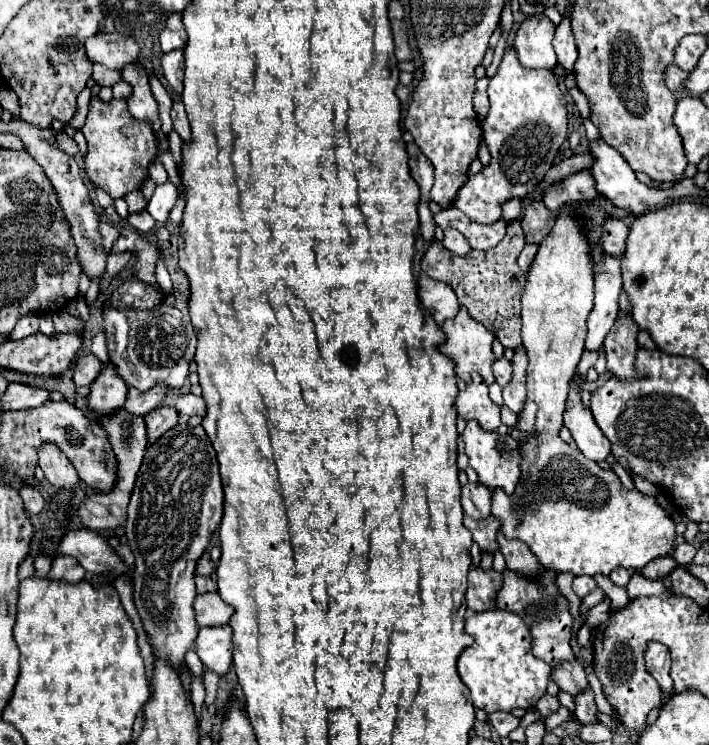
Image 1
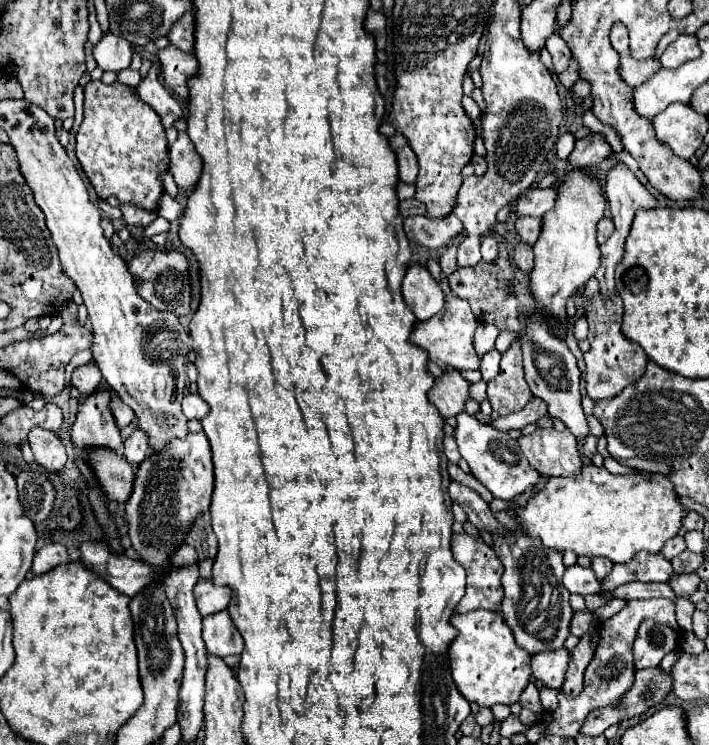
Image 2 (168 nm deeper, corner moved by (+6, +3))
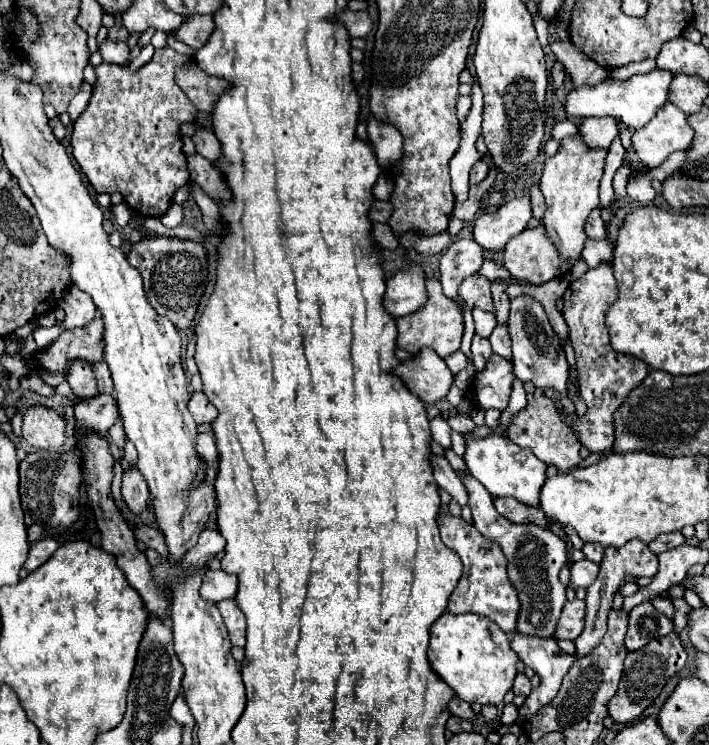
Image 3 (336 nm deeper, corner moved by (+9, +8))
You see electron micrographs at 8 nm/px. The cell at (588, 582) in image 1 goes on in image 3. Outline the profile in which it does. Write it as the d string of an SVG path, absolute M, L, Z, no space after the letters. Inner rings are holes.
M580 560L570 566L570 584L568 588L588 588L598 574L598 564L592 564L590 560Z

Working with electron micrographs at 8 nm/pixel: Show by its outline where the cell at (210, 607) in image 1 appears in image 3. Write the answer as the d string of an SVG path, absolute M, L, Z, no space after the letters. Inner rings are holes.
M208 570L204 580L202 580L202 586L200 586L200 596L206 600L206 602L220 602L220 600L226 600L226 598L234 598L236 596L236 588L238 588L238 580L236 576L230 576L222 570Z

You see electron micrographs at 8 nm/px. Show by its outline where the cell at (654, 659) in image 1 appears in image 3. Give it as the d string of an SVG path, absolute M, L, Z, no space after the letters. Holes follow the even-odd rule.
M642 602L632 608L630 612L630 626L626 634L626 648L630 652L642 650L648 642L656 638L664 638L674 630L672 620L668 620L664 614L656 612L656 608L650 602Z

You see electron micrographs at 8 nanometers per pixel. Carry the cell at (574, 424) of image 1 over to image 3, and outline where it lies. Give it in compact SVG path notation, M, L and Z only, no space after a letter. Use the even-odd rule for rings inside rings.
M518 296L510 300L510 320L508 330L512 338L512 360L514 360L514 374L522 382L532 382L536 388L548 390L552 388L562 398L568 398L568 362L562 350L562 342L554 332L552 324L540 302L530 296Z

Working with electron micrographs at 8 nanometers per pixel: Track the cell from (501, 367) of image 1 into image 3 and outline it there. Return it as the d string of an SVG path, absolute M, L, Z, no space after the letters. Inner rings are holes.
M474 336L474 340L472 340L472 362L474 362L476 372L484 372L490 356L492 356L490 342L486 338Z

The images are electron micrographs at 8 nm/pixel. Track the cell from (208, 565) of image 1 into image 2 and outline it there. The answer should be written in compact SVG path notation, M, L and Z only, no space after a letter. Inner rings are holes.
M187 543L185 545L179 545L175 549L175 553L171 555L171 565L173 567L183 567L183 565L191 565L191 563L197 563L197 553L193 547L189 547Z

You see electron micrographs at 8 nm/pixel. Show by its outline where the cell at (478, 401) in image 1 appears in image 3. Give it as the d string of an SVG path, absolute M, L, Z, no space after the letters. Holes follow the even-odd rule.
M430 348L418 352L414 360L402 362L394 372L404 380L408 390L422 398L426 404L444 400L454 382L454 374L446 362Z

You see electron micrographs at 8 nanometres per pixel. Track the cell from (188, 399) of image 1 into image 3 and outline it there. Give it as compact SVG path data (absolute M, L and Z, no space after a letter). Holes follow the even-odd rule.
M194 392L188 400L188 410L194 416L194 420L198 424L210 424L210 420L214 420L216 416L216 408L214 404L204 396L204 392Z

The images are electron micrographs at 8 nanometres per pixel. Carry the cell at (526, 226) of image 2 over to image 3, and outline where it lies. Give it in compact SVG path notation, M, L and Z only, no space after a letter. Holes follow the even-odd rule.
M536 184L530 188L530 198L532 198L532 206L534 206L532 216L536 220L540 220L544 216L544 212L546 212L546 202L544 202L544 196L542 196L542 192L540 192L540 188Z

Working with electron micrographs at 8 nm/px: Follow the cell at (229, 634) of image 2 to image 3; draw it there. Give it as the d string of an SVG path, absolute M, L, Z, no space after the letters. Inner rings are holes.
M222 600L218 604L218 610L224 618L232 646L244 646L246 644L246 624L244 624L242 612L236 608L236 602L234 600Z

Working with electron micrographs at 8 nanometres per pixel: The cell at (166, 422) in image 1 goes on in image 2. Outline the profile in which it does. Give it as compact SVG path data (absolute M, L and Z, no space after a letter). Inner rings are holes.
M133 431L131 437L125 441L125 449L123 449L125 459L131 465L139 465L143 459L147 459L149 455L149 445L147 445L147 435L141 435L141 431Z

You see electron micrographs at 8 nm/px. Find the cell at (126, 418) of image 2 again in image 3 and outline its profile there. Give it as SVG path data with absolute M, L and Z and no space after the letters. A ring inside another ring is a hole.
M98 394L90 400L76 404L74 414L76 414L78 428L90 428L94 432L100 432L102 436L106 436L108 430L120 418L120 412L116 408L116 400L112 394Z

